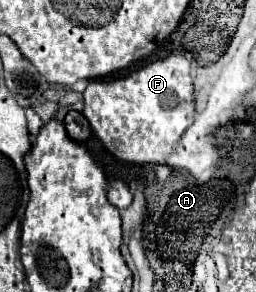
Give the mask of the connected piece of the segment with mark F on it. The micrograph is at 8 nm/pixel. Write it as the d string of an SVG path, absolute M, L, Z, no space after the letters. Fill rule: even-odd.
M172 53L166 59L158 59L134 70L128 77L102 83L92 81L84 91L82 113L88 119L94 135L120 161L136 165L166 161L180 135L192 125L194 117L194 87L186 57ZM102 83L106 83L106 93Z

